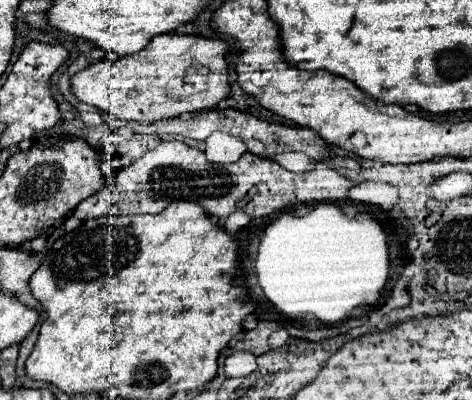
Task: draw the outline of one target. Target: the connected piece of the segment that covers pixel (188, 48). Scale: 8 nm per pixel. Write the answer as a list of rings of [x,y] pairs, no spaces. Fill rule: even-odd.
[[[160,34],[160,36],[154,36],[154,40],[148,42],[146,48],[142,48],[140,52],[136,54],[130,54],[130,56],[122,56],[118,60],[112,60],[112,62],[96,62],[96,64],[90,64],[86,66],[84,70],[76,72],[72,78],[70,78],[70,88],[72,88],[72,94],[80,100],[80,102],[86,102],[90,106],[96,106],[100,110],[106,110],[110,114],[114,114],[118,120],[136,120],[136,122],[142,122],[142,124],[150,124],[150,122],[156,122],[156,120],[162,120],[162,118],[176,118],[180,114],[188,114],[188,112],[200,112],[200,110],[210,110],[214,108],[220,100],[224,100],[230,92],[230,84],[228,84],[228,62],[226,62],[226,54],[228,54],[228,46],[226,42],[218,40],[218,38],[200,38],[200,36],[180,36],[180,34]]]

